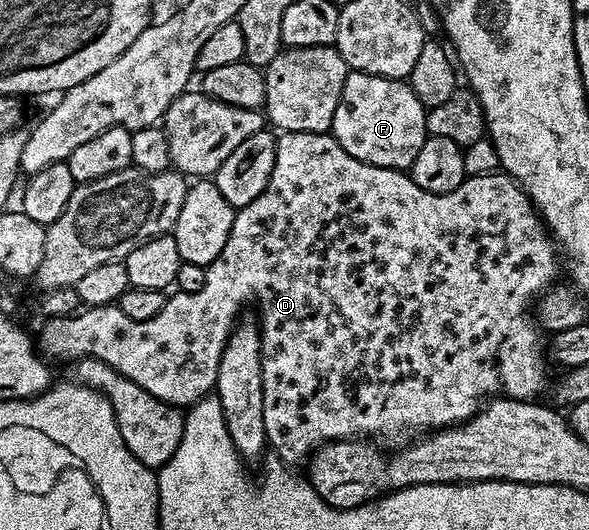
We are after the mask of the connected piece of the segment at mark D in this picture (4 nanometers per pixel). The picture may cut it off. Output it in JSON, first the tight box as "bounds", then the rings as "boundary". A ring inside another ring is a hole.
{"bounds":[35,132,559,466],"boundary":[[[281,132],[280,135],[277,136],[277,145],[275,146],[275,170],[271,170],[271,178],[267,182],[263,194],[259,194],[259,198],[255,198],[255,202],[251,202],[247,206],[236,209],[233,217],[233,225],[231,226],[231,234],[227,238],[227,246],[223,246],[219,258],[215,258],[206,267],[203,290],[199,290],[198,292],[174,291],[172,295],[166,299],[163,310],[159,310],[159,314],[155,314],[155,318],[147,318],[147,322],[135,322],[135,318],[127,318],[127,314],[123,314],[123,310],[117,304],[104,304],[104,306],[95,306],[94,308],[82,307],[80,311],[72,316],[51,316],[44,321],[45,325],[42,326],[41,333],[36,333],[35,344],[46,361],[54,362],[53,360],[70,360],[70,362],[76,362],[86,358],[90,360],[101,360],[107,366],[111,366],[111,370],[123,374],[123,378],[135,382],[135,386],[147,390],[147,394],[159,398],[164,404],[170,406],[192,406],[196,404],[201,397],[210,395],[210,393],[214,391],[217,382],[217,371],[219,370],[219,358],[223,354],[223,346],[227,342],[229,333],[233,331],[235,321],[242,315],[243,309],[241,309],[241,307],[244,306],[245,300],[257,300],[258,306],[261,307],[261,312],[259,311],[259,323],[261,325],[261,365],[263,366],[263,422],[265,423],[265,439],[268,447],[271,449],[272,455],[276,457],[276,459],[280,460],[281,463],[286,466],[297,466],[293,464],[299,463],[301,459],[302,463],[306,457],[316,452],[321,445],[328,444],[331,440],[372,438],[374,441],[380,442],[382,445],[397,443],[397,445],[400,445],[402,442],[408,441],[410,438],[420,437],[422,434],[428,433],[430,430],[452,428],[454,424],[464,424],[466,420],[477,415],[483,402],[488,401],[490,398],[536,401],[538,397],[540,397],[537,395],[539,395],[544,388],[546,391],[547,388],[547,380],[545,384],[545,360],[547,364],[547,356],[543,351],[543,340],[541,344],[542,333],[539,331],[539,325],[531,309],[534,307],[537,297],[558,279],[557,268],[559,272],[559,252],[553,243],[553,238],[549,229],[545,227],[541,217],[538,216],[537,210],[534,208],[529,195],[527,195],[525,191],[523,191],[522,188],[510,178],[510,176],[506,176],[505,173],[500,170],[496,172],[486,172],[484,174],[466,175],[465,181],[463,181],[458,188],[451,190],[447,194],[439,194],[436,196],[435,194],[431,194],[427,190],[423,190],[419,187],[419,185],[413,180],[412,175],[406,174],[404,171],[396,168],[371,166],[367,162],[351,158],[351,154],[347,154],[347,150],[343,150],[343,146],[339,146],[339,142],[332,136],[332,134],[322,134],[319,132]]]}

